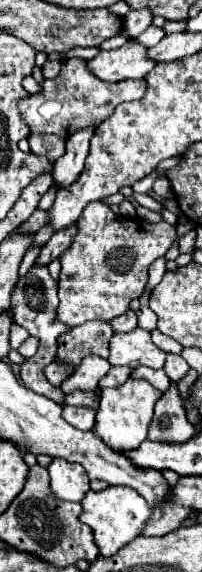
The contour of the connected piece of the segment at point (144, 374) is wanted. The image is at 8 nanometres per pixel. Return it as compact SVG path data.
M139 366L132 370L131 377L135 377L136 379L145 379L149 382L155 389L159 389L159 391L167 391L169 389L169 377L163 373L163 369L151 369L145 366Z

